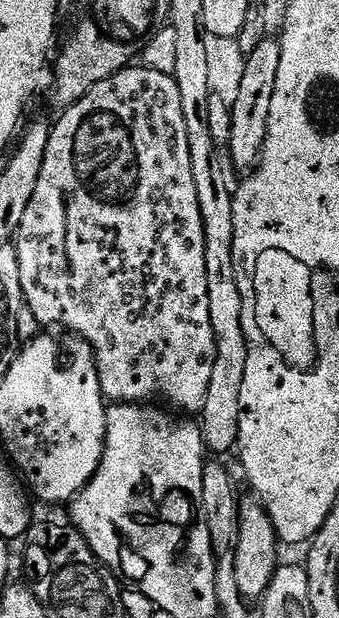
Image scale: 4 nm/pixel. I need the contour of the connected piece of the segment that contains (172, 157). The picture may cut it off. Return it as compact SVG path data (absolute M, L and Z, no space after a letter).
M145 66L124 68L112 78L92 86L90 93L84 98L80 98L72 107L65 109L61 114L63 116L59 118L58 125L55 123L50 129L50 141L48 142L48 150L44 154L44 166L40 166L40 178L36 182L36 190L32 190L32 202L28 202L28 210L24 210L24 222L20 222L20 230L16 237L18 261L20 262L20 286L22 287L25 307L29 309L31 316L37 319L40 325L59 324L60 327L67 328L70 331L67 333L73 334L77 339L85 340L89 344L91 351L94 352L95 366L98 368L100 390L107 401L144 405L149 405L151 402L161 402L163 405L171 404L171 406L166 405L171 409L179 408L179 410L174 410L182 414L201 413L204 398L208 394L208 381L212 378L212 366L216 358L216 342L212 334L212 318L208 314L208 274L204 270L204 222L200 218L200 202L196 198L196 182L192 182L192 154L188 146L188 126L184 126L184 109L180 106L180 90L176 86L173 75Z

